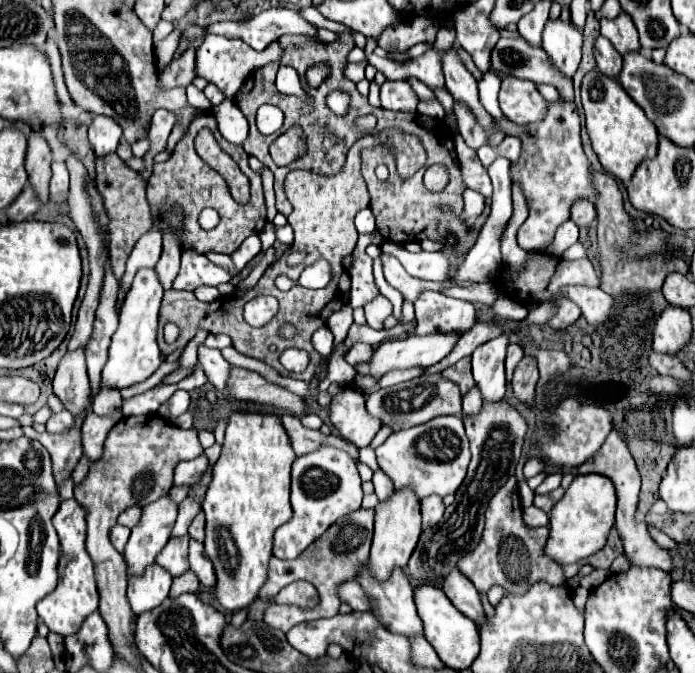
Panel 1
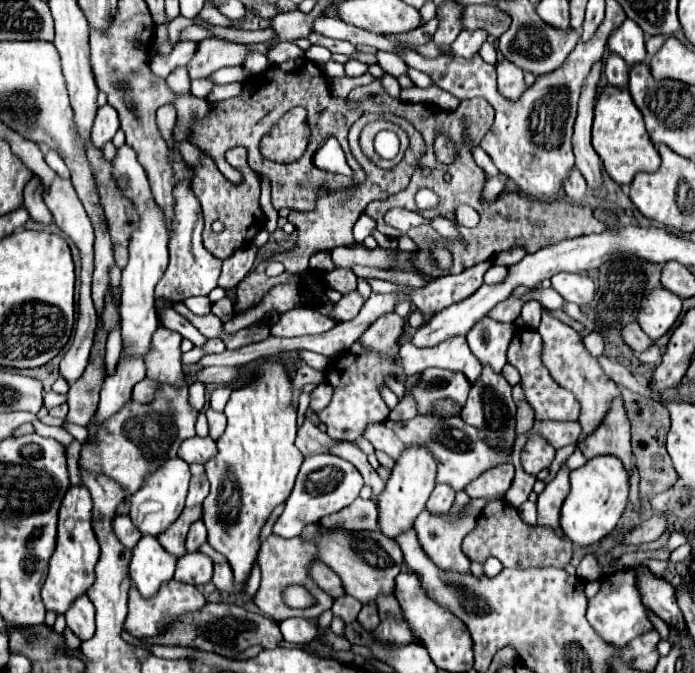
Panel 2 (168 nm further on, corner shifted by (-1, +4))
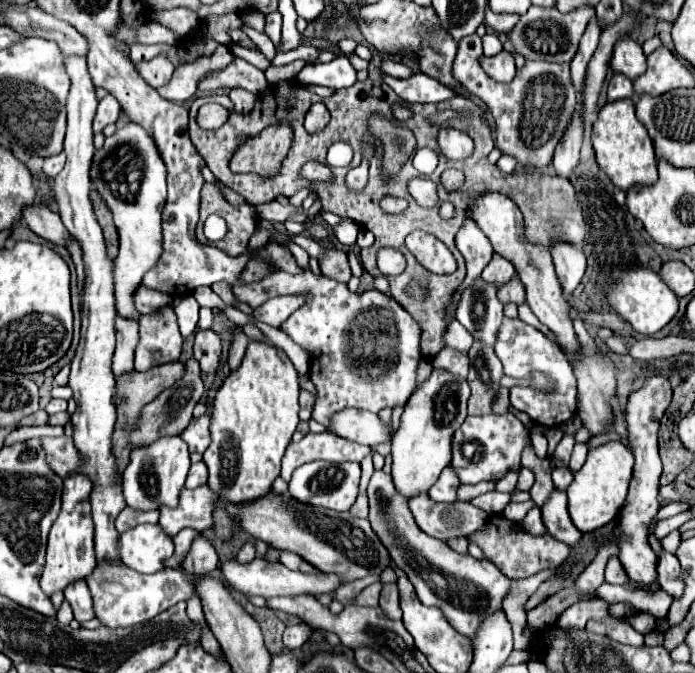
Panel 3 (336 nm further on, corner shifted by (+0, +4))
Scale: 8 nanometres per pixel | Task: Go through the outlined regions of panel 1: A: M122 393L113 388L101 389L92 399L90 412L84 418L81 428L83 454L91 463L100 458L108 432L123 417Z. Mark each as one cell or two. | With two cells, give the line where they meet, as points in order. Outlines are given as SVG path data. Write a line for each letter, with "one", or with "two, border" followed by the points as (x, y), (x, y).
A: two, border (120, 409), (117, 408), (108, 414), (98, 414), (92, 410), (90, 411)

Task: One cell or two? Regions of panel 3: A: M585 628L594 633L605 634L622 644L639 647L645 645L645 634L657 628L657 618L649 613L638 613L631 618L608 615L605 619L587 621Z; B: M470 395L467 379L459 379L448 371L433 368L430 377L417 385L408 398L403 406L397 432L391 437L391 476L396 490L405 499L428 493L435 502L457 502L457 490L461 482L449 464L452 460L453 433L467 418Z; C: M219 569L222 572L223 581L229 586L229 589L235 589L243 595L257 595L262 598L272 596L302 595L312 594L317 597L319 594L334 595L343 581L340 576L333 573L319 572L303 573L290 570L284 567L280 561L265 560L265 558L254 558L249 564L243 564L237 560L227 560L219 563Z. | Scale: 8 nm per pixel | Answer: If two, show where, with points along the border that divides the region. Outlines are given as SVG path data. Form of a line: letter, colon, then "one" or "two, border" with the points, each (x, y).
A: two, border (626, 618), (627, 622), (644, 635)
B: two, border (448, 465), (427, 490), (428, 492)
C: one

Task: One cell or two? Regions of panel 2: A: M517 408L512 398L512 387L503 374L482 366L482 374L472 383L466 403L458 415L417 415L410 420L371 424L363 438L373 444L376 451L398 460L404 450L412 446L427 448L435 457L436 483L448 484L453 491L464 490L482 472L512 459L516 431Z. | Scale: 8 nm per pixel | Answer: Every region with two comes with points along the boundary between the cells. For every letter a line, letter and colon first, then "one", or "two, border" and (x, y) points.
A: two, border (459, 414), (476, 429), (477, 435), (487, 444), (511, 453)

